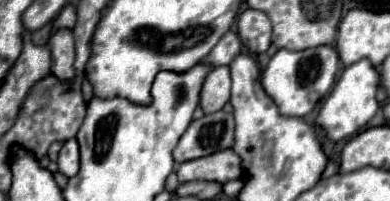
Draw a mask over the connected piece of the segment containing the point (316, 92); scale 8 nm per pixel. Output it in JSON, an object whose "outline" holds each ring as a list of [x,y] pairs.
{"outline":[[[321,45],[303,51],[279,49],[271,57],[267,69],[261,73],[261,85],[265,87],[265,93],[275,101],[281,115],[303,117],[311,113],[317,107],[317,103],[331,91],[337,69],[339,69],[339,55],[331,45]]]}

